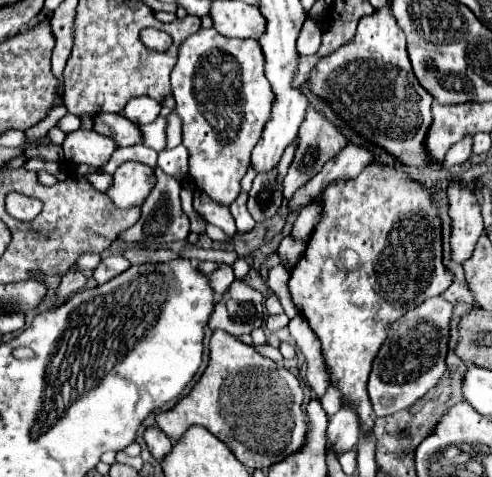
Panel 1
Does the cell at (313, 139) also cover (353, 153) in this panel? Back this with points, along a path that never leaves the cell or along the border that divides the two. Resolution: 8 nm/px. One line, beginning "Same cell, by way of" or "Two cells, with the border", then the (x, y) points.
Two cells, with the border (287, 199), (292, 198), (301, 187), (304, 187), (319, 173), (323, 165), (335, 157), (339, 151), (342, 151), (348, 142)

